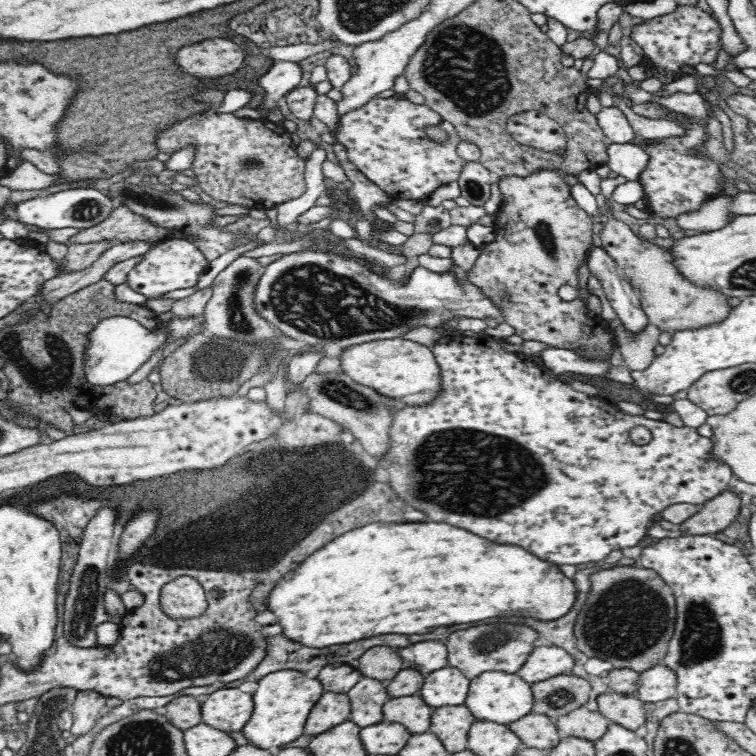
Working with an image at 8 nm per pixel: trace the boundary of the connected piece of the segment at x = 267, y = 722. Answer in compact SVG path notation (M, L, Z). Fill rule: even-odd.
M284 669L271 672L259 680L259 687L253 694L252 718L248 724L241 728L244 738L250 740L250 744L268 750L268 748L280 748L288 742L294 742L302 736L302 728L306 724L306 718L314 704L322 696L322 684L320 680L310 680L302 672Z

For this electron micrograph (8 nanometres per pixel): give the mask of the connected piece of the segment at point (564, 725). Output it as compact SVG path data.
M586 705L554 720L561 738L574 737L594 742L608 728L610 720L600 711L590 711Z

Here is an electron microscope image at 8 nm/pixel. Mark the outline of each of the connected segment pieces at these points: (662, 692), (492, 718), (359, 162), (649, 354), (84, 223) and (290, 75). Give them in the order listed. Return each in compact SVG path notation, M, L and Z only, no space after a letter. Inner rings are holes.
M661 663L640 673L638 698L642 702L660 703L675 697L676 673Z
M484 672L484 674L480 674L478 678L474 678L470 682L470 692L468 692L466 706L472 710L476 720L509 725L511 722L520 720L520 717L532 712L531 684L517 673Z
M396 95L391 98L376 98L358 110L346 112L340 118L338 125L337 142L344 147L347 159L393 199L405 198L424 201L426 195L432 194L437 188L456 181L462 170L464 160L458 156L457 148L461 140L456 127L425 104L414 104ZM428 126L442 128L446 132L446 140L432 141L426 135Z
M649 324L640 334L627 332L624 326L618 326L613 333L618 350L630 371L646 370L656 357L654 348L659 343L661 334L658 327Z
M78 187L59 191L48 196L36 197L14 206L17 220L23 224L32 224L44 230L56 230L56 228L80 228L87 229L106 220L112 209L112 199L94 188Z
M274 62L259 78L259 85L266 93L264 101L257 107L260 119L267 119L268 112L278 107L278 100L295 90L302 80L302 69L298 62Z

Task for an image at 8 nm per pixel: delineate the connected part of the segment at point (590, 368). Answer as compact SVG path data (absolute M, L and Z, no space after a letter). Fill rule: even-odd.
M546 347L539 353L541 363L558 375L574 373L586 376L604 376L611 365L610 360L584 359L579 352L567 348Z

